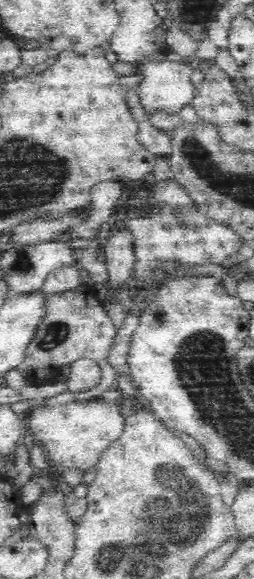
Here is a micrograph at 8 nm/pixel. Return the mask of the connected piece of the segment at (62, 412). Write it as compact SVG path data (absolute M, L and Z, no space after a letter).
M99 398L73 401L63 407L39 407L29 419L35 442L46 452L52 466L79 468L95 467L105 451L123 437L125 416L120 413L121 401L101 402Z

